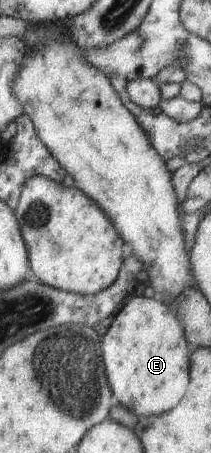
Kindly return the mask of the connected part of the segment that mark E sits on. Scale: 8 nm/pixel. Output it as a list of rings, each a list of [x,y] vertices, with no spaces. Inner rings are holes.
[[[135,296],[121,306],[121,310],[115,314],[107,331],[100,338],[100,360],[103,361],[111,392],[121,406],[134,412],[137,417],[161,414],[161,412],[173,408],[179,402],[183,390],[187,388],[190,354],[187,351],[184,330],[176,315],[173,307],[159,298]]]

